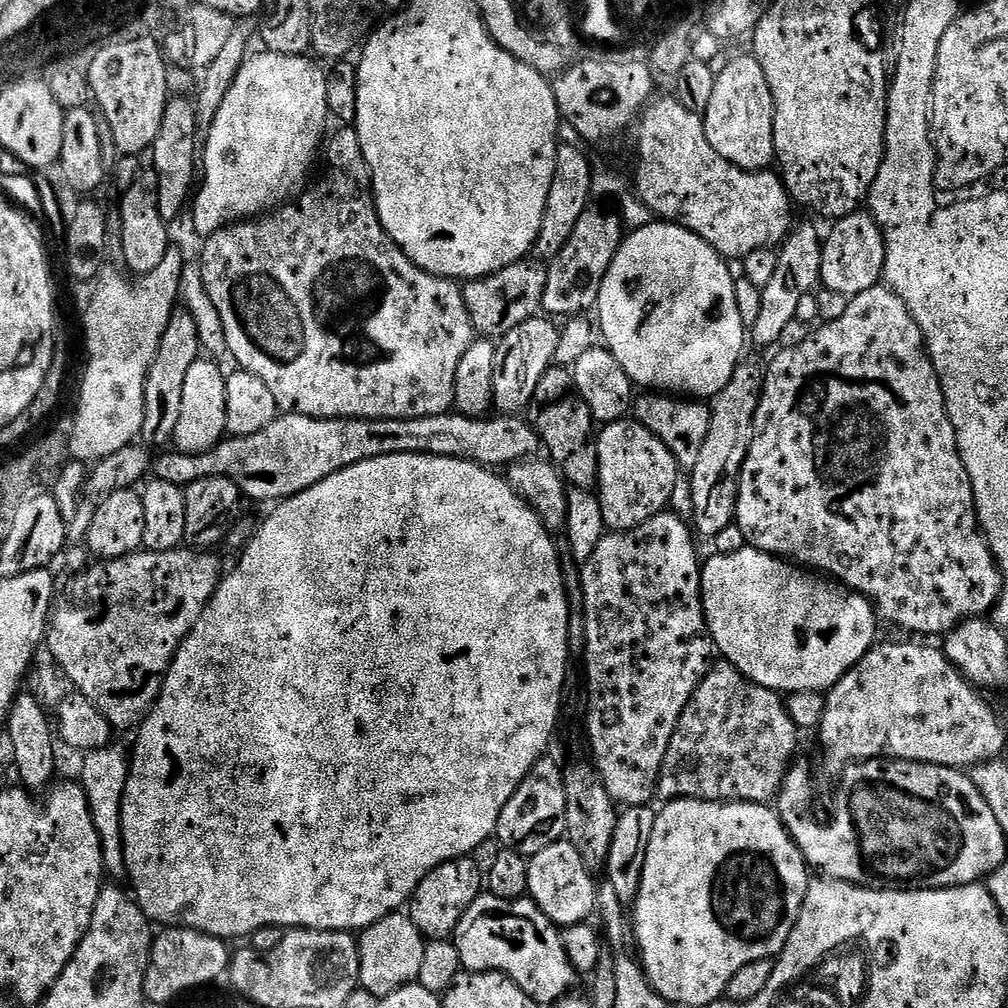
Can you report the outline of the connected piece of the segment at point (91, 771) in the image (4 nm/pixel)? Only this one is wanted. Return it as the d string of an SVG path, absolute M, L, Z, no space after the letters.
M111 742L104 748L87 753L83 757L84 769L78 776L78 783L84 787L88 799L88 809L94 818L94 826L102 842L104 855L104 871L113 881L124 882L129 879L124 853L124 839L122 838L122 806L126 794L126 782L130 778L130 752L118 742Z

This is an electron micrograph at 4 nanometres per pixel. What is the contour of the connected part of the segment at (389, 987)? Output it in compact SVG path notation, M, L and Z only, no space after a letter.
M403 911L391 912L386 918L374 922L359 933L360 988L375 998L394 994L407 984L418 981L418 970L422 970L422 954L426 943L414 922Z

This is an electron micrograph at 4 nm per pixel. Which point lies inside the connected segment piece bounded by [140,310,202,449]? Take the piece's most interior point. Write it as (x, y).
(179, 348)

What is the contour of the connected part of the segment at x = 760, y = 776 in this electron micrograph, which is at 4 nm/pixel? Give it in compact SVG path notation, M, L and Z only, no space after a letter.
M717 662L712 665L704 681L694 690L690 702L684 707L682 714L678 718L678 726L670 738L670 746L666 750L666 758L660 767L659 799L664 802L719 800L721 802L743 802L745 804L768 804L769 802L775 801L776 797L780 795L780 787L786 778L788 769L792 767L794 761L797 759L796 747L800 744L799 735L801 736L801 733L798 731L794 721L790 718L785 697L781 693L761 684L755 684L752 680L748 680L733 664Z

